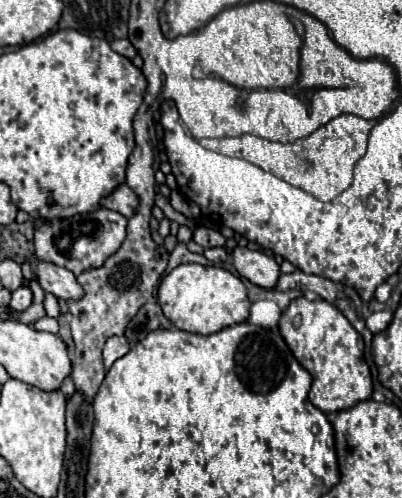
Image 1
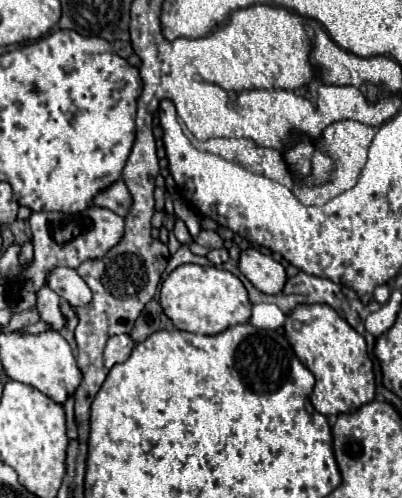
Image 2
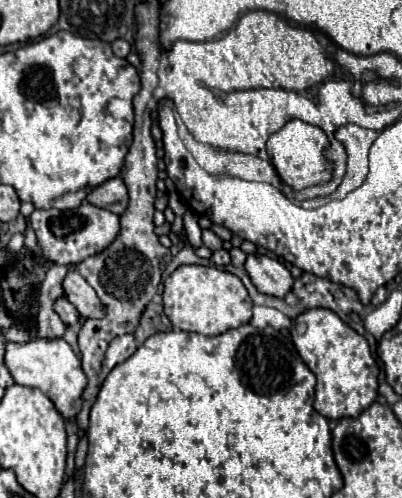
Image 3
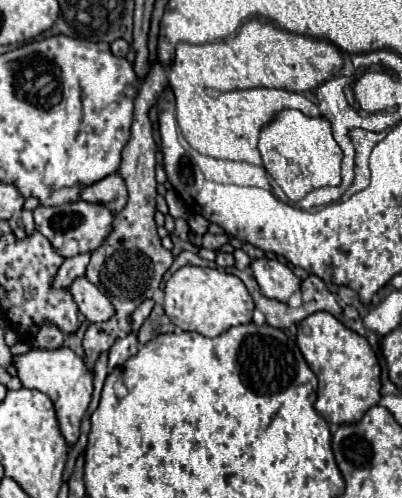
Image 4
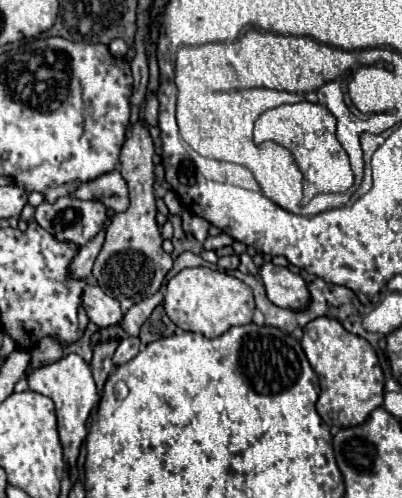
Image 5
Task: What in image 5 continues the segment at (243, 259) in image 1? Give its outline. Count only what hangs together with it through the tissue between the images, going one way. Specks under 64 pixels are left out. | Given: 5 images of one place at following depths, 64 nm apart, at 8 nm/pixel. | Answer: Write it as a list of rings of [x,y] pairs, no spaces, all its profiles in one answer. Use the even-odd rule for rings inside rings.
[[[272,262],[262,264],[260,276],[266,286],[266,294],[270,302],[280,308],[302,312],[310,306],[310,290],[302,276],[292,274],[288,268],[274,266]]]

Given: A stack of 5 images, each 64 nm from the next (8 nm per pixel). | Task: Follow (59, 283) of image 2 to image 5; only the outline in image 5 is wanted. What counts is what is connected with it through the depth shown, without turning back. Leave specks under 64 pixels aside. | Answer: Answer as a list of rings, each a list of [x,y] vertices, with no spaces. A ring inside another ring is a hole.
[[[90,284],[84,290],[84,308],[88,318],[98,326],[98,328],[108,328],[114,324],[120,324],[124,314],[120,308],[120,302],[108,294],[104,294],[98,286]]]

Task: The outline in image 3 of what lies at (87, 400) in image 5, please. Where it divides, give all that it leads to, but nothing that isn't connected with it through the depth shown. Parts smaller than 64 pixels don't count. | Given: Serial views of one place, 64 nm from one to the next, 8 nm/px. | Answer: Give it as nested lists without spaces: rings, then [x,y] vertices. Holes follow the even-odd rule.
[[[60,338],[60,340],[30,340],[26,344],[6,344],[6,368],[10,370],[16,384],[30,386],[42,390],[56,406],[56,410],[62,414],[64,420],[76,420],[78,412],[84,404],[84,390],[88,386],[88,378],[82,370],[80,358],[72,352],[72,348]]]

